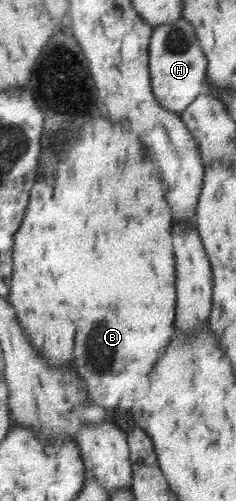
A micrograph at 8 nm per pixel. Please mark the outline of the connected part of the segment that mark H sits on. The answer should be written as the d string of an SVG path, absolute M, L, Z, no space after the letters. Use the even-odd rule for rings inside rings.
M181 18L173 22L157 25L152 30L148 48L148 67L151 87L157 103L167 111L175 111L179 118L183 110L206 91L207 57L203 53L195 27Z

